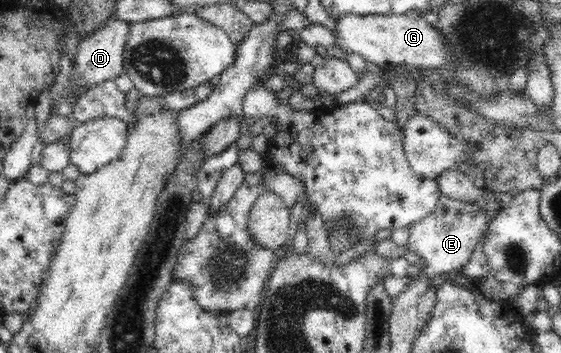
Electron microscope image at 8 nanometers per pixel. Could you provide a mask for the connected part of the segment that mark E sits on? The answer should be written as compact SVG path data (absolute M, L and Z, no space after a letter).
M441 196L431 214L410 226L408 243L404 247L426 262L423 273L426 278L433 279L435 276L461 272L462 267L467 265L473 256L477 241L487 233L487 210L489 208L479 208L472 202Z

